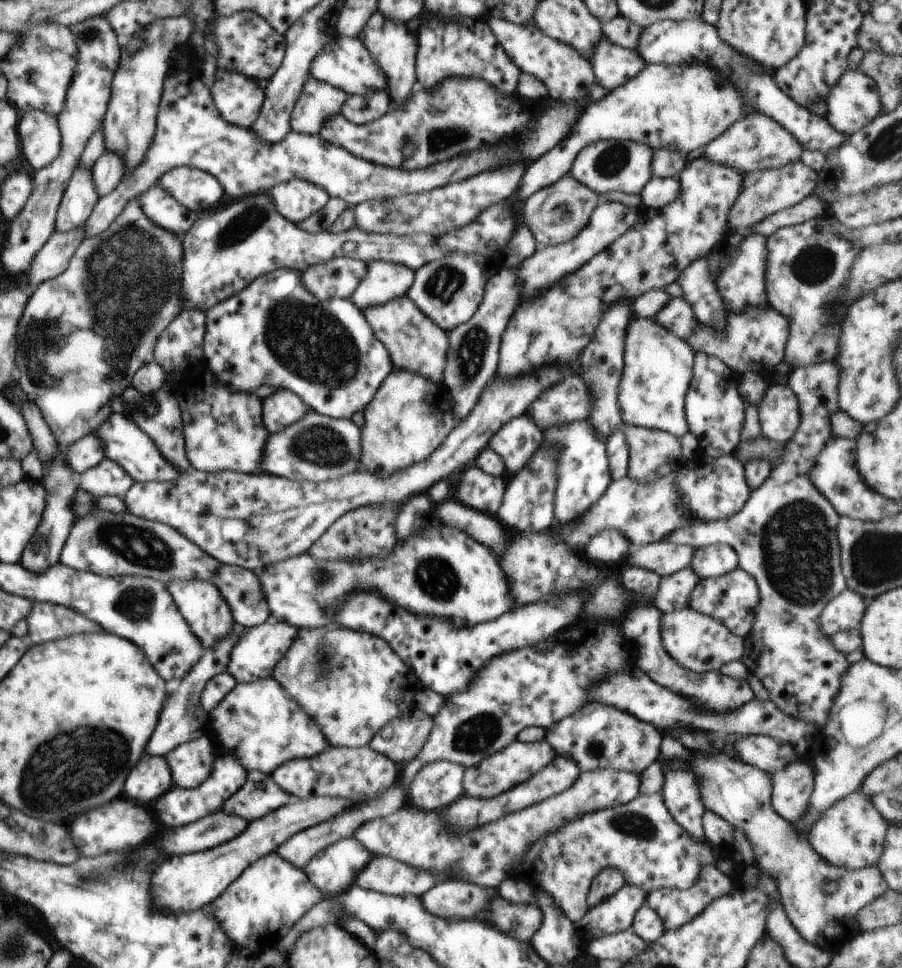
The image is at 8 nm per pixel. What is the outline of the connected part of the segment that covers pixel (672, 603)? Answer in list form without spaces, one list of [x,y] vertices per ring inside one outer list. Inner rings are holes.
[[[689,567],[672,575],[662,576],[658,592],[654,596],[654,604],[662,613],[688,609],[690,594],[699,582],[700,578]]]

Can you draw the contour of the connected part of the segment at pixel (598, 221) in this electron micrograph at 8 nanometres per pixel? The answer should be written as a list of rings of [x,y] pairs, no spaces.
[[[603,200],[599,206],[592,212],[588,225],[582,232],[580,232],[573,240],[560,244],[560,246],[539,246],[533,256],[526,258],[518,268],[520,272],[520,278],[524,280],[524,292],[522,292],[522,298],[536,298],[536,290],[544,288],[544,286],[550,286],[550,284],[556,284],[556,280],[560,280],[562,276],[570,276],[572,272],[576,272],[578,268],[582,268],[584,264],[587,264],[596,256],[608,248],[616,238],[619,238],[628,231],[628,228],[632,224],[636,223],[636,218],[641,208],[634,210],[634,208],[628,208],[620,202],[608,202]]]

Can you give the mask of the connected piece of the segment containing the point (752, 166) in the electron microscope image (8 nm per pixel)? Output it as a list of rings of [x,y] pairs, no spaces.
[[[750,112],[743,118],[736,120],[728,130],[724,130],[702,150],[700,158],[704,156],[710,162],[724,164],[728,168],[738,170],[740,174],[778,169],[790,162],[801,160],[803,148],[800,142],[777,124],[772,118],[756,112]]]

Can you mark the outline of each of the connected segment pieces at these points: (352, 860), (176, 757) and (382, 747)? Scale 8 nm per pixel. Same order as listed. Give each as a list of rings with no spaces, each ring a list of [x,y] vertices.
[[[349,837],[341,839],[335,844],[330,844],[324,852],[316,854],[308,866],[303,869],[308,880],[320,890],[323,897],[336,898],[338,894],[346,892],[350,886],[355,884],[356,876],[366,868],[373,855],[366,849],[364,844],[360,844],[356,838]]]
[[[210,738],[190,740],[188,744],[178,746],[166,756],[172,772],[174,787],[190,789],[200,786],[212,772],[214,752],[210,760]]]
[[[413,706],[380,728],[368,746],[402,766],[420,753],[433,725],[432,717]]]

